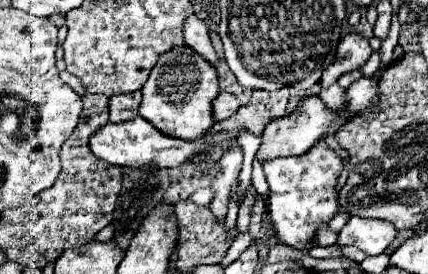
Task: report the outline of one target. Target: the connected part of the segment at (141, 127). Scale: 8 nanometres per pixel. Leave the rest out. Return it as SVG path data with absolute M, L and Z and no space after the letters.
M135 117L135 119L123 121L123 123L107 123L107 125L103 125L97 133L91 135L89 147L99 159L103 159L103 161L107 161L111 165L119 165L119 167L143 167L143 165L179 167L179 165L183 165L183 163L187 163L191 159L191 153L197 153L197 151L201 151L205 147L227 147L227 151L229 151L235 145L231 145L231 139L229 139L227 133L219 133L215 137L205 135L205 137L195 139L195 141L175 139L175 137L159 133L159 129L149 125L143 117Z

